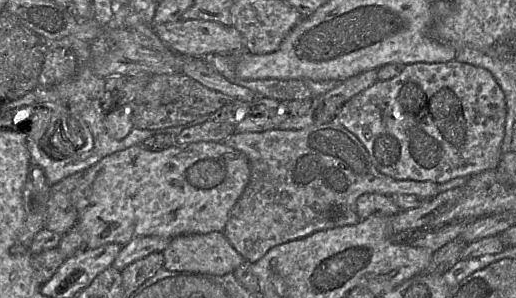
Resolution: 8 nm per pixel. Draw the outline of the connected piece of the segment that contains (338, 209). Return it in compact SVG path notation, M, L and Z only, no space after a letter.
M336 120L314 123L300 130L235 133L224 144L245 154L250 164L249 182L229 213L223 234L235 250L251 263L277 245L320 230L357 224L361 219L357 214L356 200L365 193L386 196L415 194L430 199L440 193L438 183L397 180L378 171L359 139Z

